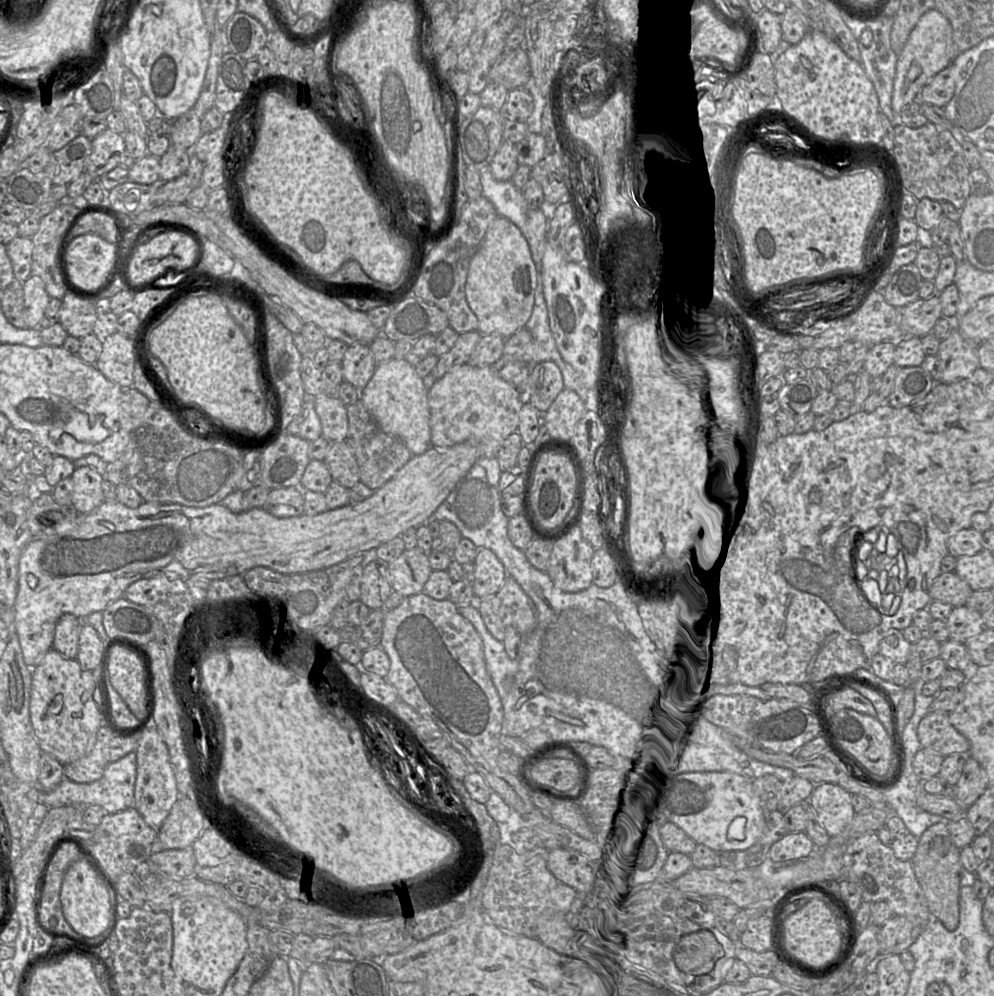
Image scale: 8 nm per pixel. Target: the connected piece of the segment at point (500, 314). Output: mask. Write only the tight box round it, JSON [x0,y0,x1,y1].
[465,216,539,338]

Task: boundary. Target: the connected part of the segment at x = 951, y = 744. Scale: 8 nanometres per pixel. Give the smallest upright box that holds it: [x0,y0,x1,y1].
[917,711,970,757]

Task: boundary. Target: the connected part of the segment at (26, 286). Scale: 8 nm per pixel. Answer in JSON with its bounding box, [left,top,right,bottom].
[23,276,51,329]

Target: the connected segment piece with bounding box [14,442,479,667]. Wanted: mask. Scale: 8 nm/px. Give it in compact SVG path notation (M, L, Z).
M463 442L446 448L435 448L431 446L425 453L412 456L411 459L401 469L399 469L390 480L388 480L381 488L374 491L372 496L361 502L347 504L336 509L330 509L317 515L307 515L304 513L300 516L282 518L270 514L264 508L257 507L252 507L246 512L234 513L220 503L197 508L175 503L145 501L137 508L130 508L118 501L109 500L105 500L101 505L87 514L82 514L78 511L64 513L65 520L59 520L58 529L55 529L50 535L34 537L27 543L20 555L18 566L18 591L14 605L14 632L19 640L23 658L27 665L35 667L41 662L45 654L52 649L56 622L62 615L71 614L79 619L85 619L86 616L93 612L102 612L112 602L122 598L126 589L132 583L143 578L150 578L155 575L170 572L178 574L180 578L196 576L207 578L209 580L218 580L234 575L243 575L247 570L258 566L267 567L283 574L300 574L331 567L358 553L368 551L371 548L377 548L385 542L398 536L402 536L402 534L409 528L423 525L433 518L437 508L447 498L458 482L470 471L478 459L479 449L476 444L471 444L470 442Z

